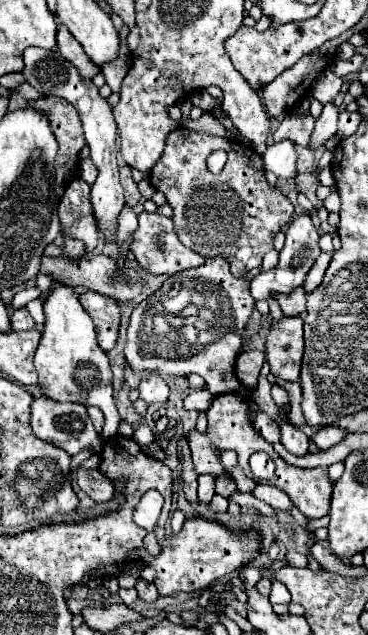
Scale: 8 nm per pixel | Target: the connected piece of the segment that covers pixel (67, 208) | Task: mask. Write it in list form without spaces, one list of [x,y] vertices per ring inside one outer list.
[[[74,180],[68,184],[58,204],[62,234],[80,240],[86,248],[86,254],[92,252],[98,244],[98,230],[94,216],[90,212],[88,198],[90,198],[90,186],[84,180]]]

